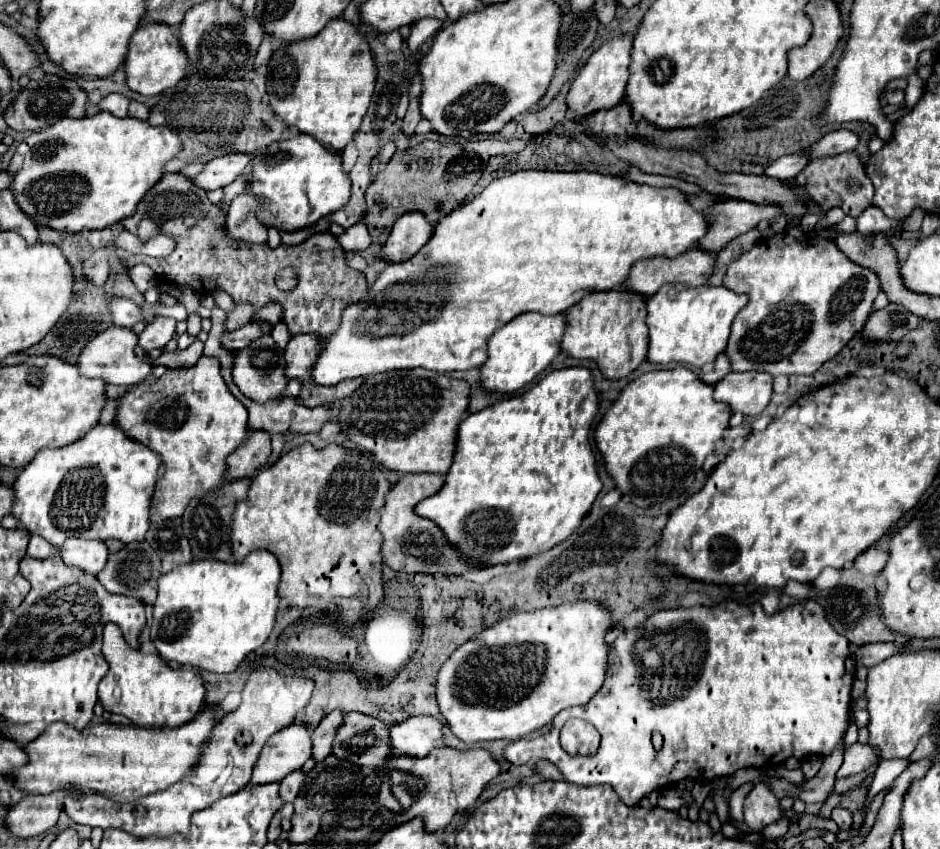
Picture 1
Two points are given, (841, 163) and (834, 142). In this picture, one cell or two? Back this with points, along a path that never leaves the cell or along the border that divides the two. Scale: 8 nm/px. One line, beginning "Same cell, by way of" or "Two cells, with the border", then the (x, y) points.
Two cells, with the border (809, 159), (829, 155), (836, 155), (841, 154), (842, 152), (855, 150)

